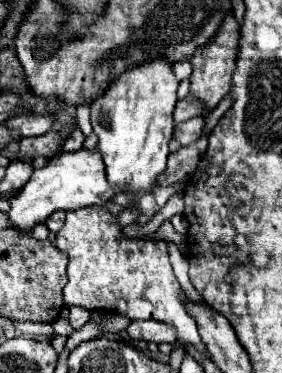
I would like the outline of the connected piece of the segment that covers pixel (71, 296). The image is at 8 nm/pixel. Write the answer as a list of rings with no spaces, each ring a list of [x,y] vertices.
[[[88,206],[66,212],[66,222],[56,232],[56,246],[70,256],[68,284],[64,288],[66,306],[84,306],[88,310],[110,310],[132,320],[164,320],[178,330],[180,344],[194,344],[204,350],[196,322],[180,302],[180,284],[168,260],[168,248],[162,240],[128,238],[118,218],[106,206]]]

